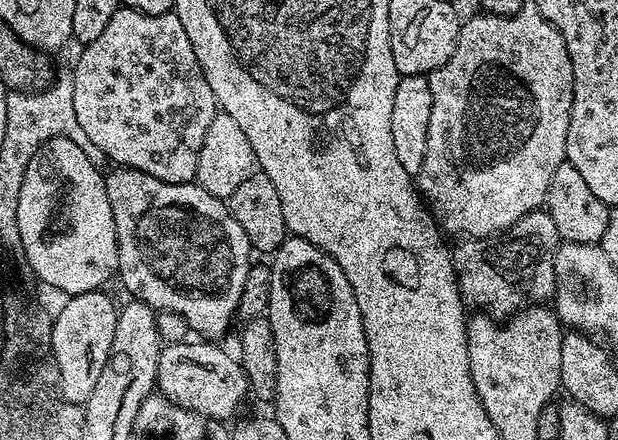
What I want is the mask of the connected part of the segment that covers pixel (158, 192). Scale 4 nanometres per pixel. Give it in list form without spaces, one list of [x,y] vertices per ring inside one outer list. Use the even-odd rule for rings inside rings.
[[[117,166],[113,171],[105,174],[105,187],[107,188],[107,200],[111,200],[111,216],[115,216],[115,228],[117,229],[117,274],[125,285],[130,299],[145,302],[153,310],[170,310],[183,320],[187,320],[190,331],[194,335],[205,340],[221,340],[221,337],[229,330],[229,325],[235,322],[237,305],[243,296],[243,284],[247,284],[247,272],[251,265],[251,247],[243,228],[239,228],[239,220],[231,216],[228,205],[222,199],[211,196],[202,186],[193,182],[164,182],[155,176],[147,176],[147,172],[139,172],[130,166]]]

